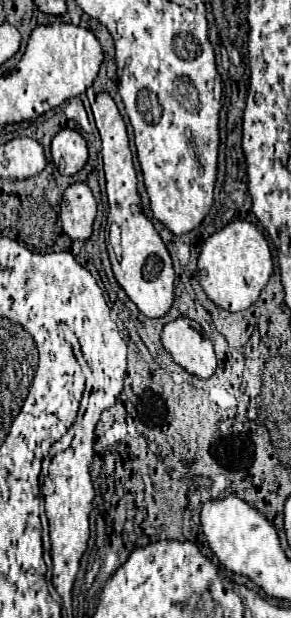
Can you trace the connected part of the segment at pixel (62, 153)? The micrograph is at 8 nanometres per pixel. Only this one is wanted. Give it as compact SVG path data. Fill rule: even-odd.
M61 130L51 142L51 158L63 176L75 176L87 162L87 142L75 130Z

